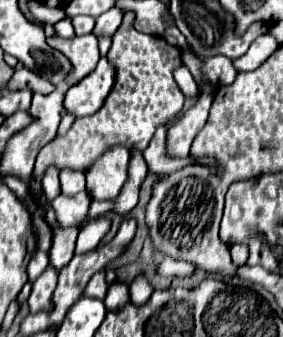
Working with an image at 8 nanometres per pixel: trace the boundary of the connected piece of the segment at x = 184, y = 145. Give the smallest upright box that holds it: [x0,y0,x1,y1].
[166,89,212,159]

